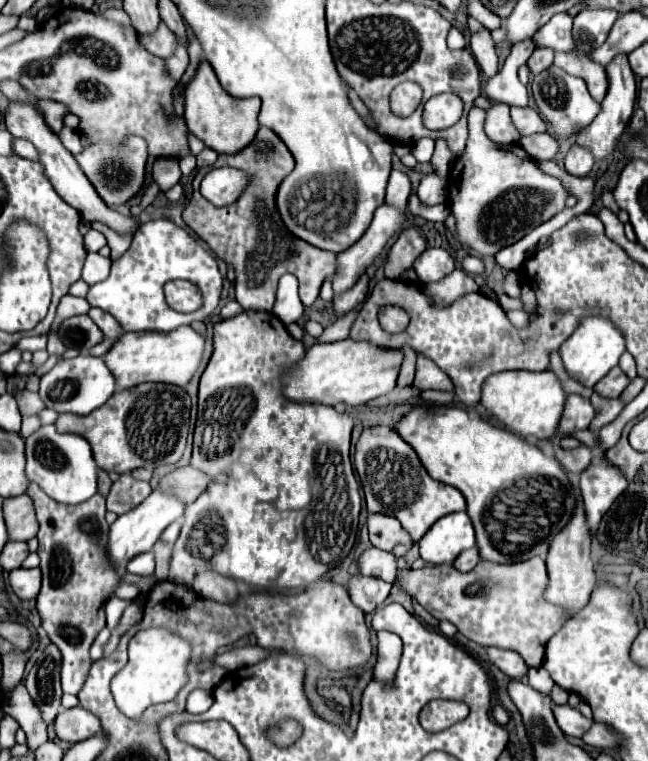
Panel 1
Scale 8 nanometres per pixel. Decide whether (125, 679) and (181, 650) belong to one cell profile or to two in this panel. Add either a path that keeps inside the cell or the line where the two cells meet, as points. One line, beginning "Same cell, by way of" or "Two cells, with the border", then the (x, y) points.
Same cell, by way of (142, 681)

